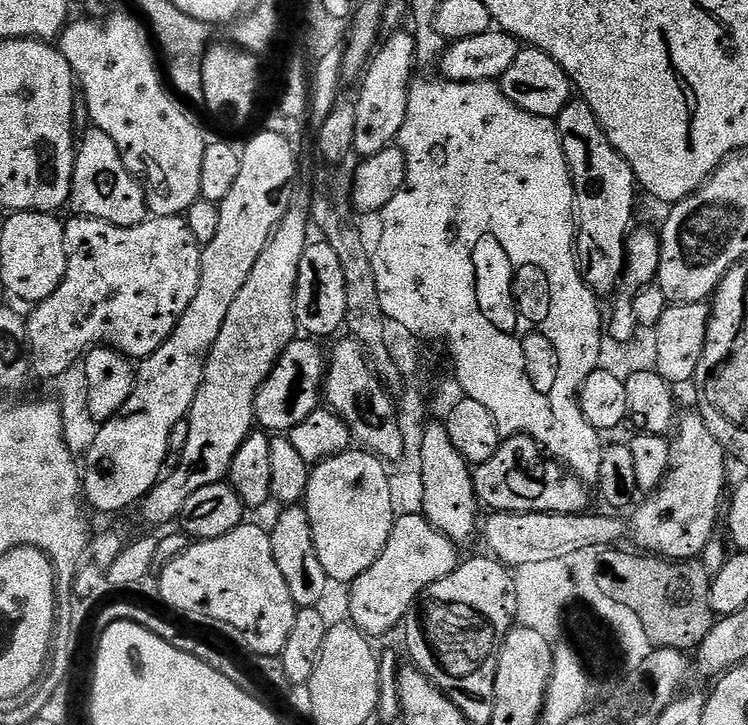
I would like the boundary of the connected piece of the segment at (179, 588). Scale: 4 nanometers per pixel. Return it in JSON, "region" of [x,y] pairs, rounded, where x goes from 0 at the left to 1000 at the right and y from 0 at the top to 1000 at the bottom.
{"region":[[[321,721],[307,737],[297,737],[297,742],[257,748],[246,763],[223,774],[215,782],[219,785],[214,789],[214,822],[221,836],[231,839],[238,848],[274,861],[299,877],[310,876],[311,886],[322,888],[338,906],[373,905],[382,891],[382,880],[388,880],[388,869],[393,869],[398,840],[393,825],[388,825],[388,808],[377,797],[377,786],[372,786],[372,775],[366,775],[360,730],[332,721]]]}

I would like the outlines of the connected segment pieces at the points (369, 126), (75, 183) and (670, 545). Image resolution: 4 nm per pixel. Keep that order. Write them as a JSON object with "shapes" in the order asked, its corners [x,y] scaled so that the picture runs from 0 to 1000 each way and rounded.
{"shapes":[[[[549,43],[527,46],[499,76],[484,108],[487,113],[481,121],[481,135],[475,142],[473,210],[477,217],[499,215],[531,197],[543,168],[545,124],[553,114],[551,92],[557,92],[557,88],[556,51]]],[[[122,175],[102,201],[102,222],[96,241],[94,287],[102,298],[119,298],[123,303],[140,303],[152,312],[172,314],[199,302],[198,280],[187,252],[168,234],[158,212],[158,201],[136,179]]],[[[925,566],[921,574],[908,575],[896,611],[896,644],[890,659],[876,679],[854,691],[856,702],[846,709],[845,723],[842,717],[842,739],[850,743],[849,754],[862,763],[889,772],[925,775],[959,738],[957,716],[961,712],[964,716],[965,697],[971,690],[968,666],[973,662],[975,636],[960,604],[949,599],[944,582],[930,566]]]]}

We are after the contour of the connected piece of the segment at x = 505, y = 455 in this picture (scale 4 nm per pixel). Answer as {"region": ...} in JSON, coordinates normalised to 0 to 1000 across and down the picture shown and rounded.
{"region":[[[706,601],[678,603],[660,626],[660,632],[655,632],[647,640],[635,641],[631,663],[636,686],[642,688],[643,697],[658,706],[739,706],[773,712],[787,705],[787,669],[773,661],[747,634],[741,634],[731,628],[727,619]]]}

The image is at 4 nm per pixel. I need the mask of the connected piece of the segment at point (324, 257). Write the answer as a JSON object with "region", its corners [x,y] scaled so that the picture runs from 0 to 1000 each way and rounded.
{"region":[[[413,335],[404,350],[396,390],[396,444],[402,459],[417,466],[448,465],[453,452],[461,451],[463,383],[457,379],[457,361],[440,337]]]}

